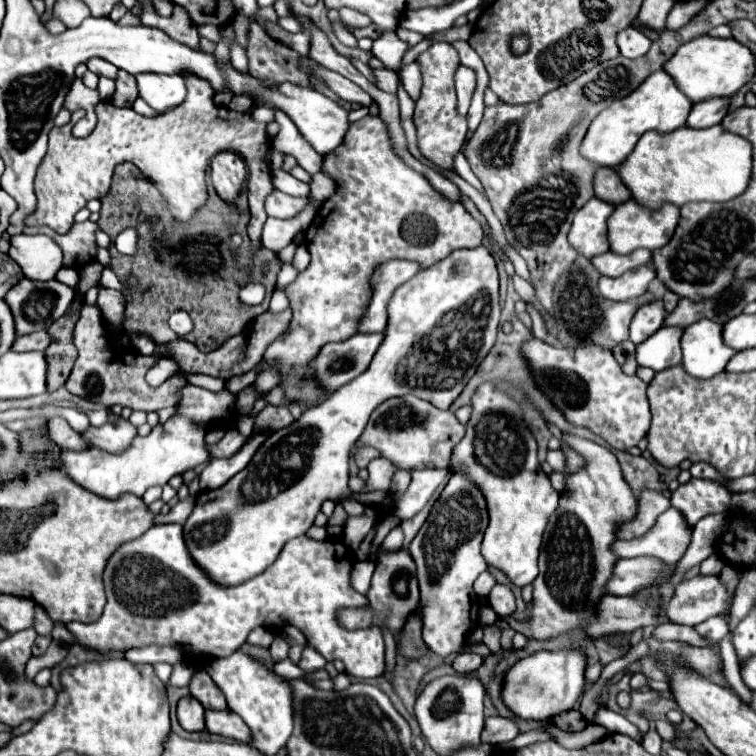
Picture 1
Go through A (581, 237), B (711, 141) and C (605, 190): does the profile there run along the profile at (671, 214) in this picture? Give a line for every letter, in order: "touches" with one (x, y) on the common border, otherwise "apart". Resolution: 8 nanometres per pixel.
A: touches (606, 229)
B: touches (654, 209)
C: touches (622, 202)

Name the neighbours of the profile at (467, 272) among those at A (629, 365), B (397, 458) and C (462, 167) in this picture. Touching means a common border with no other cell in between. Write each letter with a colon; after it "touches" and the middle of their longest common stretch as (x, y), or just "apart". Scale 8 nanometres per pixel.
A: apart
B: touches (399, 396)
C: apart

